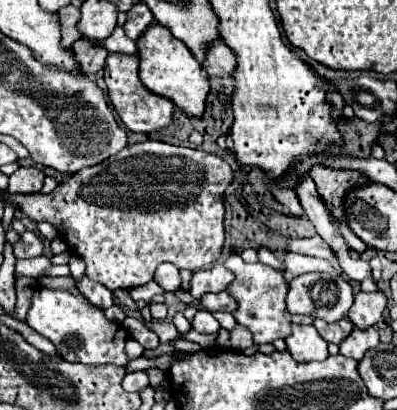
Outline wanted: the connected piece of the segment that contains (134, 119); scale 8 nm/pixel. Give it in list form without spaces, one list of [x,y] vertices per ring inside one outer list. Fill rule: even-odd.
[[[108,54],[106,58],[106,66],[104,66],[104,80],[108,86],[108,94],[110,94],[110,102],[116,108],[120,120],[124,122],[124,126],[132,132],[154,132],[160,130],[164,126],[168,126],[172,122],[172,110],[174,104],[172,100],[158,96],[154,92],[150,92],[138,78],[138,54]]]

